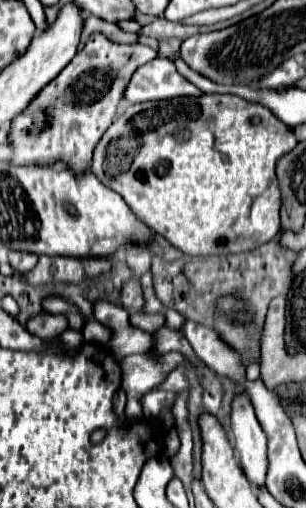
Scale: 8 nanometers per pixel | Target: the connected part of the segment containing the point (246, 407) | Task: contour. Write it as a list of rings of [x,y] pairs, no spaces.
[[[237,396],[233,402],[231,430],[243,474],[253,486],[263,488],[267,476],[267,438],[255,418],[251,402],[245,396]]]

